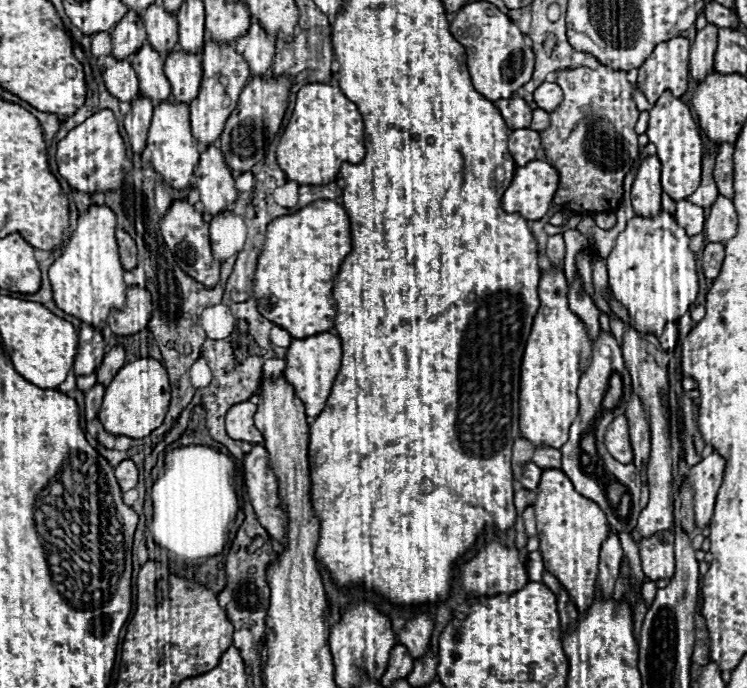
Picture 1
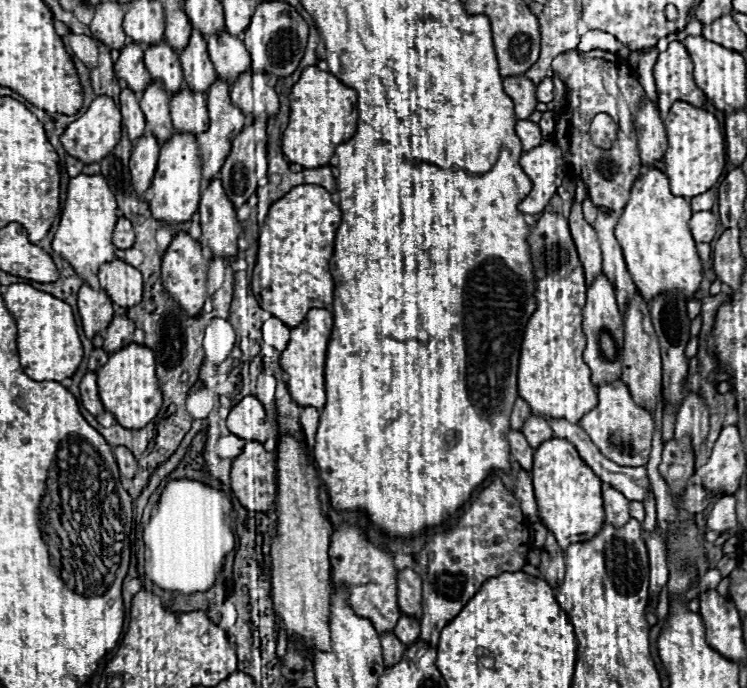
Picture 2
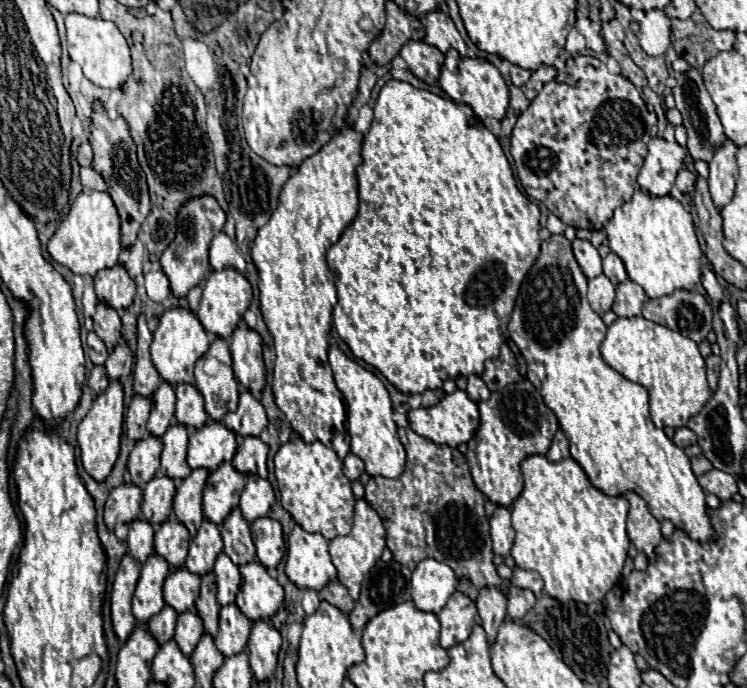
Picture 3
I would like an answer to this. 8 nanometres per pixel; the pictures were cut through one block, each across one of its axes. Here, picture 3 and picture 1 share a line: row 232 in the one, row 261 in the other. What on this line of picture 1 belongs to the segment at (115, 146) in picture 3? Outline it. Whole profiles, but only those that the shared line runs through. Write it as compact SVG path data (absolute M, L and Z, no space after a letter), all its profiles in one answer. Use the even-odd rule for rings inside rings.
M118 230L116 232L116 238L118 238L118 246L120 246L120 260L122 260L122 266L124 270L134 270L136 264L138 264L138 248L136 248L136 242L124 232L124 230Z

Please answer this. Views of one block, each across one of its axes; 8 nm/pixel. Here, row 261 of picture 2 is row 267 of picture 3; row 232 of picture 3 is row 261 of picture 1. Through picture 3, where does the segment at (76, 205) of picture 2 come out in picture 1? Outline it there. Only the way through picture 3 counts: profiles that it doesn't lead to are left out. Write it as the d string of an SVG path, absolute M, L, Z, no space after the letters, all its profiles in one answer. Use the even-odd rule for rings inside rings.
M92 204L88 210L80 214L74 234L64 244L60 258L56 258L56 262L48 270L56 306L66 314L72 314L96 328L106 326L110 308L124 306L124 292L126 292L126 284L122 278L124 268L118 258L114 228L116 228L116 214L106 204L102 206Z

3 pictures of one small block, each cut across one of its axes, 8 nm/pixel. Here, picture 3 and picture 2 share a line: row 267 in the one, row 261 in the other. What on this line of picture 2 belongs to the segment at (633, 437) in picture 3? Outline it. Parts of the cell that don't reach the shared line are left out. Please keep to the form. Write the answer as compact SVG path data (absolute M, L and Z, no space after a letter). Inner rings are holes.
M544 212L528 236L530 256L536 274L536 312L530 316L522 340L518 366L518 393L540 418L562 418L578 424L596 404L596 386L590 382L590 368L582 362L586 338L582 334L582 306L586 284L568 222L564 216Z

